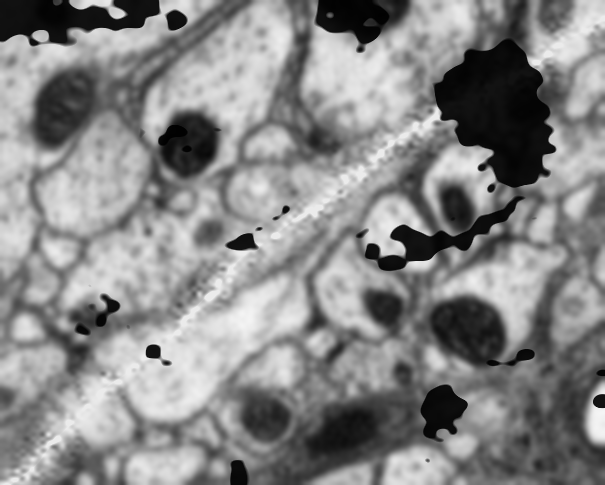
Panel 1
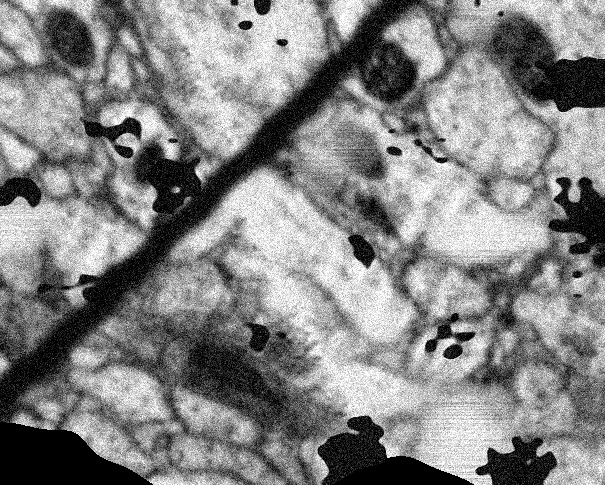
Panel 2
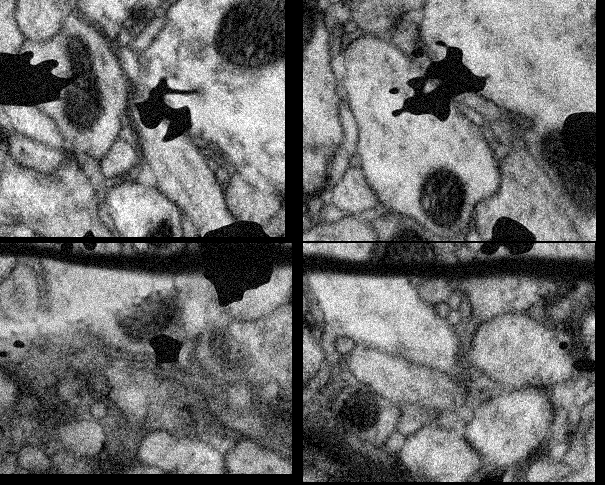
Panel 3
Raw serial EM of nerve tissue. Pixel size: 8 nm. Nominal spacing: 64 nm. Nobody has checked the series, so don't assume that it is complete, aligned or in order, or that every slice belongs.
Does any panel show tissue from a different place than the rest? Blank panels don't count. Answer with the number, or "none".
none

